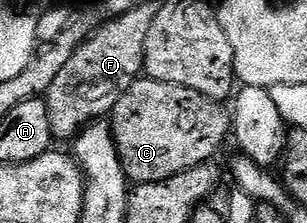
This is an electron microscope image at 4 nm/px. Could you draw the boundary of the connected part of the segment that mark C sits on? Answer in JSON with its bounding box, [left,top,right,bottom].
[110,77,230,184]

